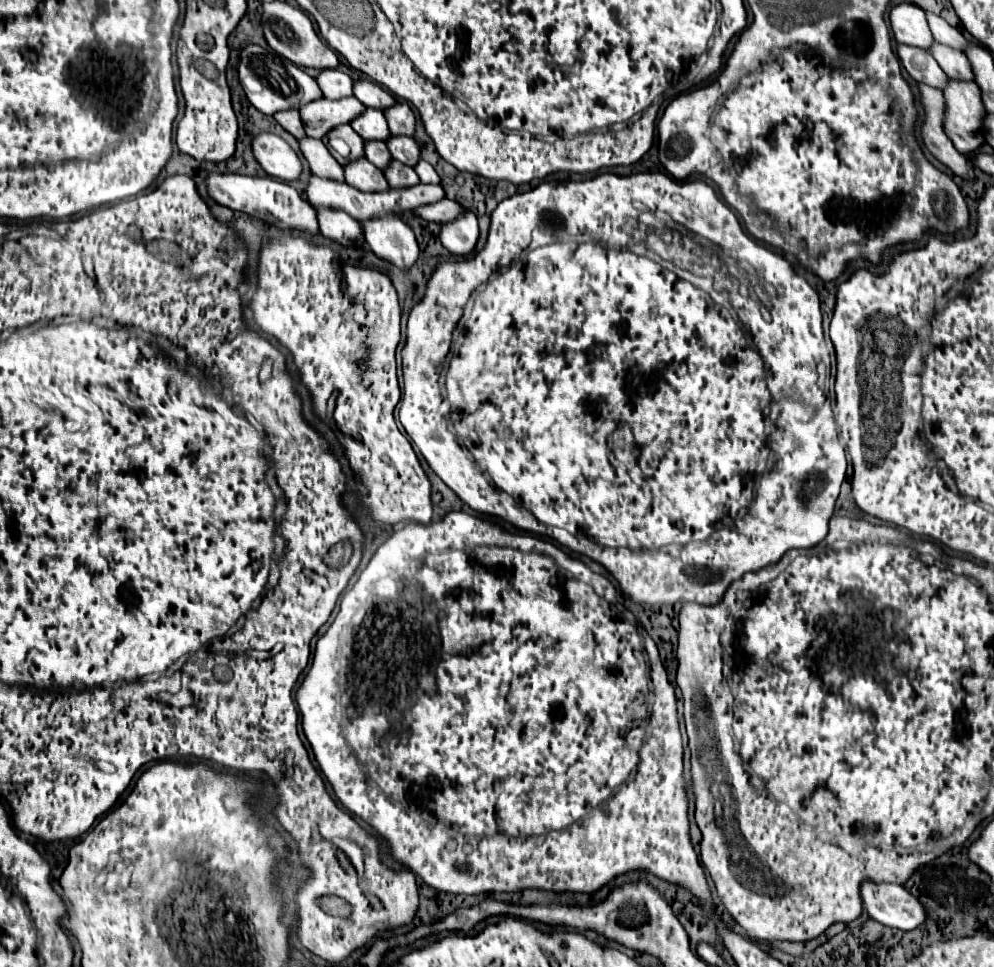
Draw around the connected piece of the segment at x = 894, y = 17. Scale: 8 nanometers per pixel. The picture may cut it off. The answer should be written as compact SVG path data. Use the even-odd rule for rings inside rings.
M899 4L891 10L891 28L899 44L929 50L935 42L929 24L925 22L925 12L913 4Z

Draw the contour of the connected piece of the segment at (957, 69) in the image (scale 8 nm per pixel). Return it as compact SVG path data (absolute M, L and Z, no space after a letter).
M935 42L931 46L931 54L937 60L937 64L941 66L941 70L949 76L949 78L957 78L957 80L973 80L973 68L967 62L967 56L959 50L953 50L949 46L941 46L939 42Z

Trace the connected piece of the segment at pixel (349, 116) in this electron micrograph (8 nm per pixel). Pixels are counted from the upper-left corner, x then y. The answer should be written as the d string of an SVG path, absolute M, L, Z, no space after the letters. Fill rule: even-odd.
M343 98L343 100L315 100L309 106L301 108L301 118L303 118L303 126L307 136L323 140L325 134L329 134L329 130L333 130L333 126L341 126L341 122L351 124L353 118L357 118L357 114L361 114L365 106L361 106L361 102L357 102L357 98Z

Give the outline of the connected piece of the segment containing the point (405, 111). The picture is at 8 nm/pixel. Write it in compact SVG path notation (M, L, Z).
M397 102L393 108L385 110L385 118L389 122L391 134L407 134L409 138L415 136L415 114L403 102Z

